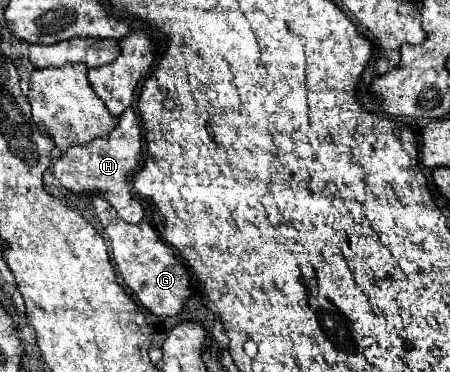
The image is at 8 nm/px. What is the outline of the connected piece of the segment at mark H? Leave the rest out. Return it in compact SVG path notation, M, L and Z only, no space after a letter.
M127 108L119 116L117 128L107 138L95 138L93 142L85 146L71 146L65 156L61 156L53 168L55 178L73 192L91 192L95 188L107 190L105 194L99 194L101 198L107 198L109 204L117 210L119 218L131 224L139 224L143 220L143 204L133 190L131 184L131 170L137 170L141 162L141 132L139 132L139 120L133 108Z

